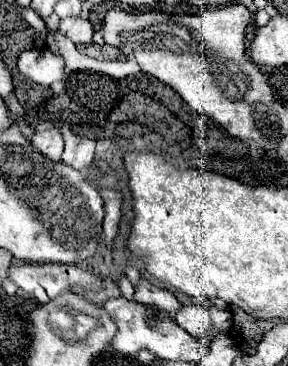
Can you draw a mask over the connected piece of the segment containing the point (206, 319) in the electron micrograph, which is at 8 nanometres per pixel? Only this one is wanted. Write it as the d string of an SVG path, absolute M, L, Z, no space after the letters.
M184 305L182 311L176 315L176 323L180 323L180 327L184 327L188 333L196 335L196 337L204 337L204 331L208 327L212 327L212 319L206 307L198 307L198 305Z

